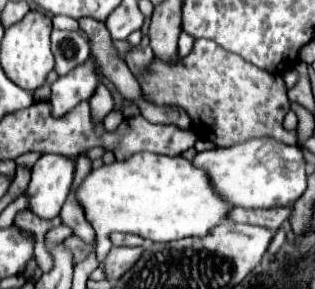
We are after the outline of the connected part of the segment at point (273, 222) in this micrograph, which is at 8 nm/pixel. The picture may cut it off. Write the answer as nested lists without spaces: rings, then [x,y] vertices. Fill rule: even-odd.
[[[233,208],[227,218],[233,222],[243,222],[243,224],[255,224],[255,226],[265,226],[269,230],[279,230],[283,222],[287,222],[291,216],[291,208],[267,208],[267,210],[245,210],[245,208]]]

